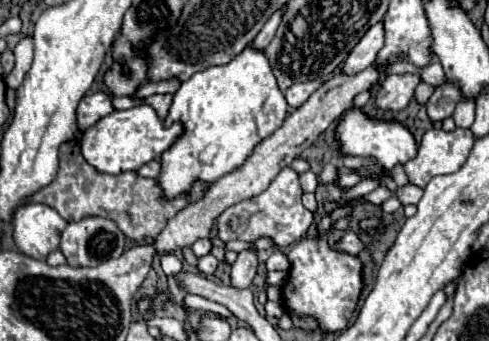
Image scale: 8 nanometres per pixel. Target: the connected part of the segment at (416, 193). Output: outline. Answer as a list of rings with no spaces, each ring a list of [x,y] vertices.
[[[407,184],[407,186],[399,188],[395,196],[401,200],[401,204],[417,204],[421,200],[421,196],[423,196],[423,190],[419,186]]]

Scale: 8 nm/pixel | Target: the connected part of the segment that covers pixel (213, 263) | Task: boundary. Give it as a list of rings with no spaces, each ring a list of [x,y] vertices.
[[[207,254],[207,256],[203,256],[203,258],[199,258],[199,260],[197,260],[197,270],[199,270],[199,272],[203,272],[205,276],[211,276],[211,274],[215,272],[217,264],[219,264],[219,260],[217,260],[217,258],[213,258],[211,254]]]

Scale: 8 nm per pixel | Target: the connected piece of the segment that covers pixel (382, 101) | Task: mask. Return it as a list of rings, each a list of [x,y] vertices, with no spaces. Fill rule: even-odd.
[[[391,74],[383,80],[379,92],[375,94],[377,104],[387,110],[401,110],[409,104],[415,94],[417,84],[421,82],[419,74]]]

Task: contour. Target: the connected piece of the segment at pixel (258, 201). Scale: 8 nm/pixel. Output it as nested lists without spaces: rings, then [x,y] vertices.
[[[285,166],[265,192],[229,206],[217,218],[215,224],[217,224],[219,238],[223,242],[229,242],[229,240],[255,242],[259,238],[271,238],[277,248],[285,248],[285,246],[301,240],[305,236],[305,232],[309,230],[309,226],[313,224],[313,214],[303,208],[301,194],[303,194],[303,190],[299,186],[297,172],[289,166]]]

